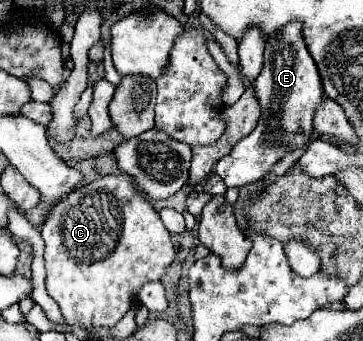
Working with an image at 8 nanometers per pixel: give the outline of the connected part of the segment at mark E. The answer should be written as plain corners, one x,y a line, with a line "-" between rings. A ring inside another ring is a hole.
290,21
290,25
284,25
278,33
272,33
266,39
264,65
254,81
254,91
262,107
256,129
240,139
234,149
216,163
216,173
228,187
242,187
262,179
276,161
294,147
302,147
314,133
312,115
320,105
324,91
318,69
302,41
302,21

